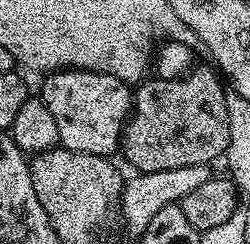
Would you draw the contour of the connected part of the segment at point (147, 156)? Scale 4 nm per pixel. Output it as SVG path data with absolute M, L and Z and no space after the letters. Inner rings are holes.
M211 68L199 69L176 79L153 76L135 86L132 115L124 126L122 154L124 153L125 159L133 165L136 173L170 171L174 167L195 165L211 166L212 161L227 154L230 143L230 118L226 115L226 89L225 86L220 86L221 78Z

